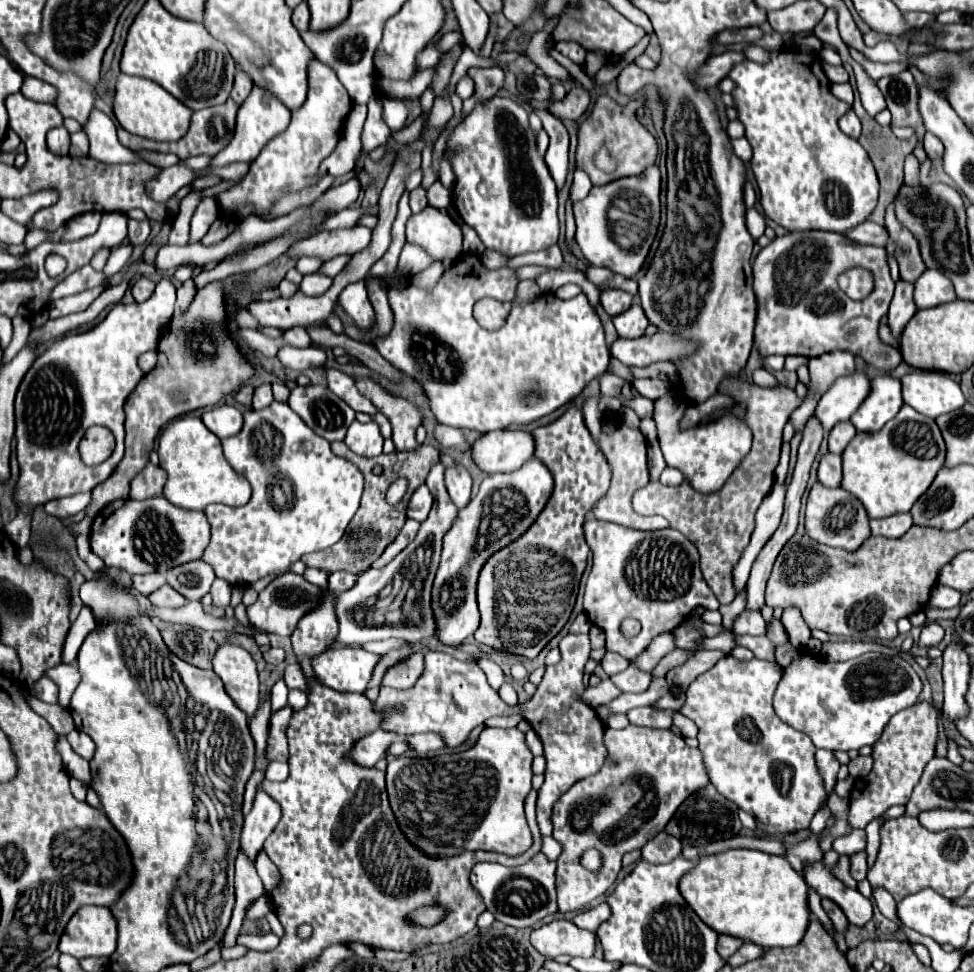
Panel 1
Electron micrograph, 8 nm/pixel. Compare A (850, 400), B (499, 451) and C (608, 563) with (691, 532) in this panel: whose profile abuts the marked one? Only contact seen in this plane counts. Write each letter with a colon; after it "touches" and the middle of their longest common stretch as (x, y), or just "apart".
A: touches (835, 380)
B: apart
C: touches (698, 562)

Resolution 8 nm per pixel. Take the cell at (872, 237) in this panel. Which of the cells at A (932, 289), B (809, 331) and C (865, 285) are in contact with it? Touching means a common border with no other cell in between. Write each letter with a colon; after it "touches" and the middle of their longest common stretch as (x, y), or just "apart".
A: apart
B: touches (862, 243)
C: apart

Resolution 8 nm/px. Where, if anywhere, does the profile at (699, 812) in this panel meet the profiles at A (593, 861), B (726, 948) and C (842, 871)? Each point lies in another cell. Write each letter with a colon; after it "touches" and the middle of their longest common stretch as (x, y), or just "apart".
A: apart
B: apart
C: apart

